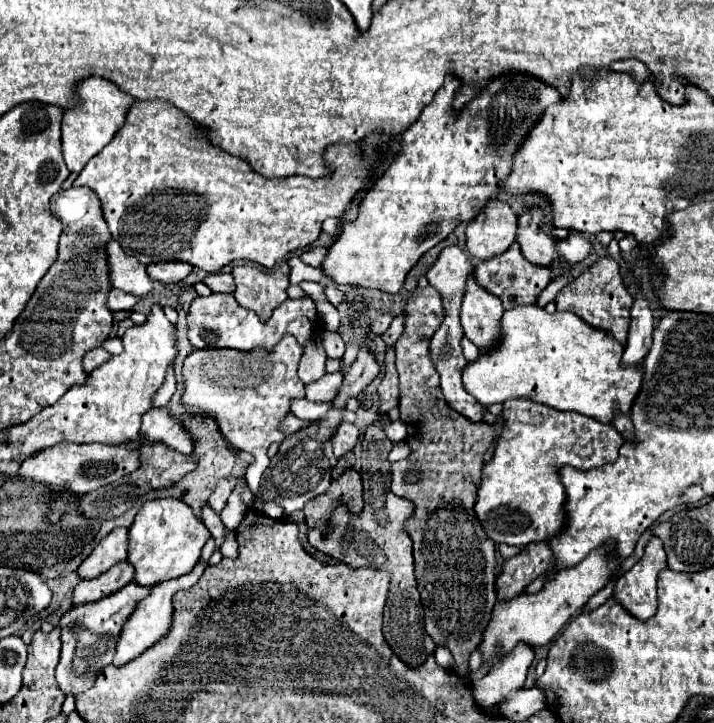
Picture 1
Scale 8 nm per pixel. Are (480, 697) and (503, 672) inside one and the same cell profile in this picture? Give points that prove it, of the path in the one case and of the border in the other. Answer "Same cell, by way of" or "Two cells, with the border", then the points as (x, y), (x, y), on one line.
Same cell, by way of (486, 690)

